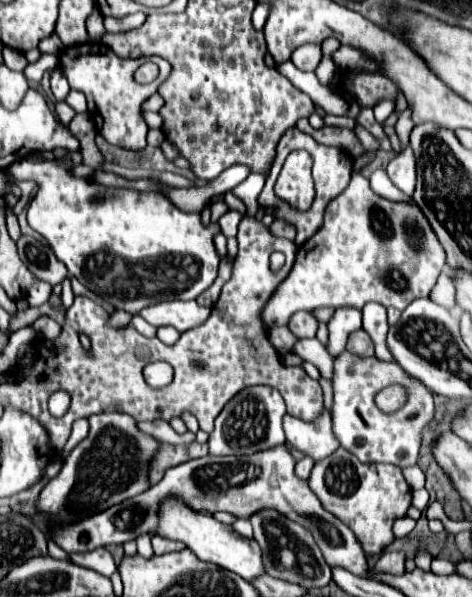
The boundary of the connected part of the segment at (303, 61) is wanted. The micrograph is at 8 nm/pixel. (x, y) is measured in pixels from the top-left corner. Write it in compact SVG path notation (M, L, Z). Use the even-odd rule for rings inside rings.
M309 43L309 45L301 45L293 51L291 61L301 69L301 71L315 71L315 67L321 63L323 59L323 49L317 43Z

